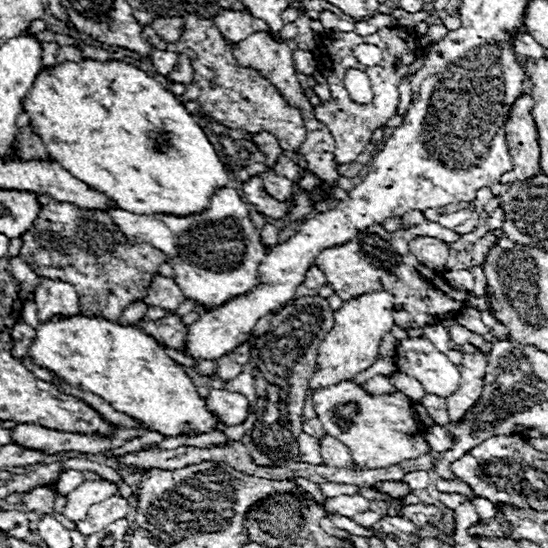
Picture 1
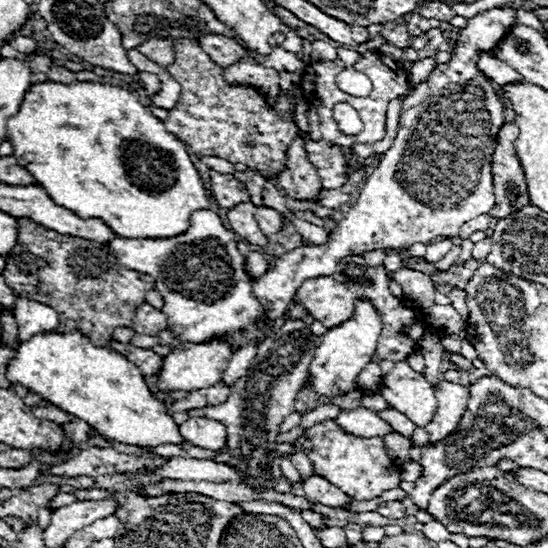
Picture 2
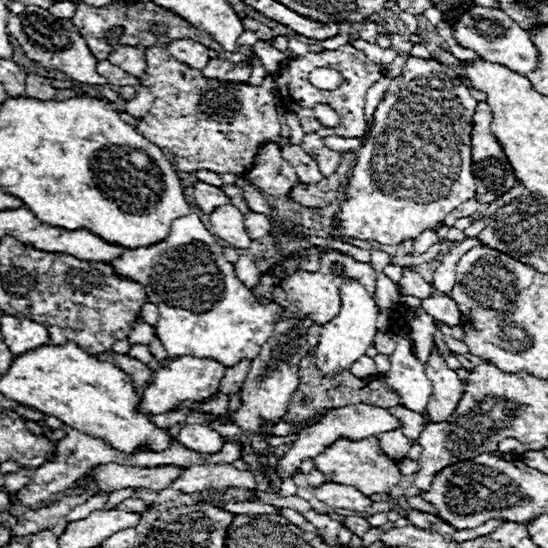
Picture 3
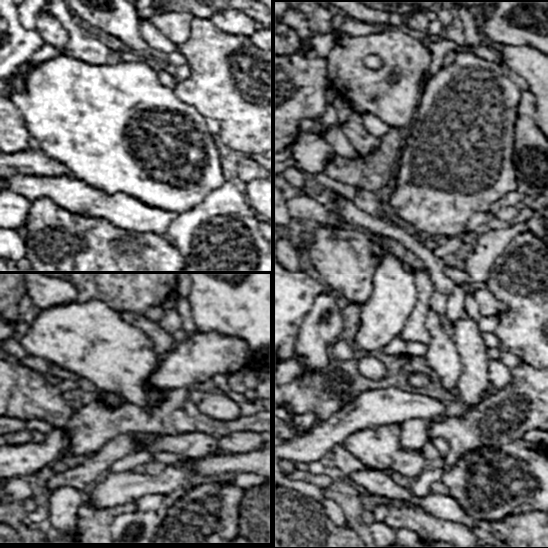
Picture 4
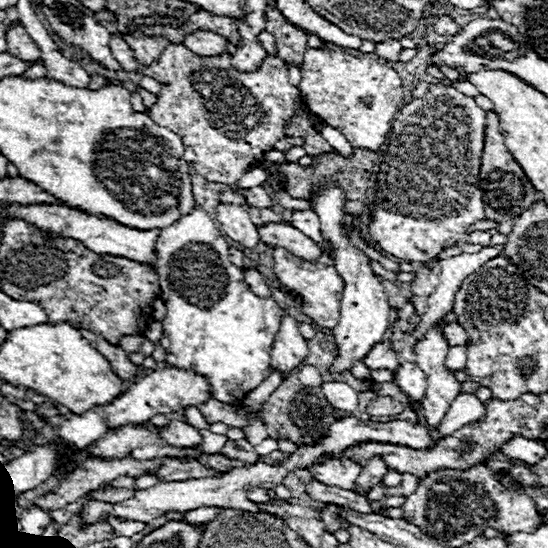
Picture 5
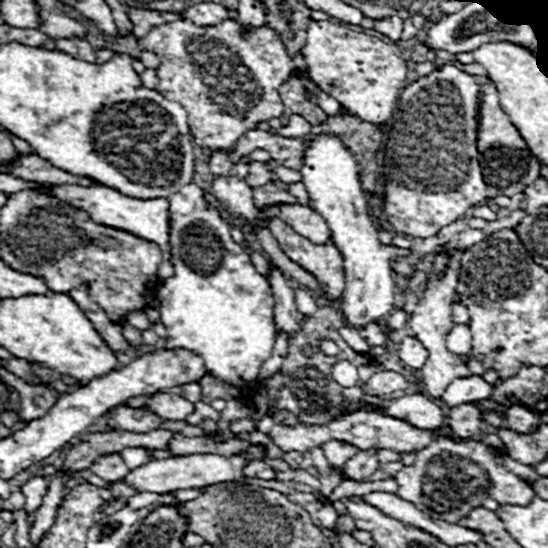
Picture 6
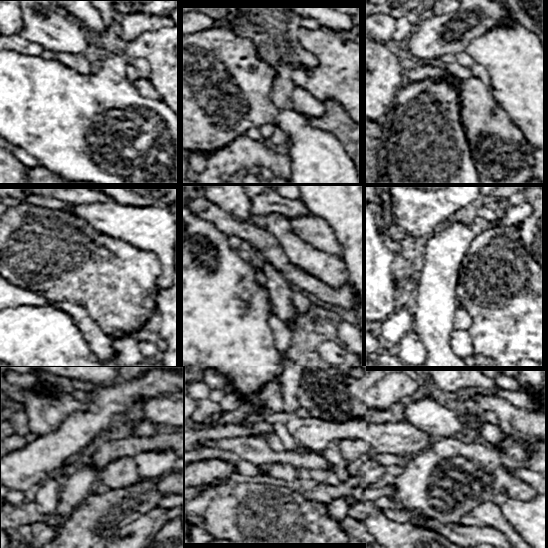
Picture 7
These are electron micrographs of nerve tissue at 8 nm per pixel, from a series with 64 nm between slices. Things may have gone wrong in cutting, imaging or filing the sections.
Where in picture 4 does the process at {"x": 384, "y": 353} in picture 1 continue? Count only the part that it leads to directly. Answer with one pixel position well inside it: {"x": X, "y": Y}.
{"x": 398, "y": 347}

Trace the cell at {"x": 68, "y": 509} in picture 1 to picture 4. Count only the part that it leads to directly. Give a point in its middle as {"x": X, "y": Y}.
{"x": 120, "y": 489}

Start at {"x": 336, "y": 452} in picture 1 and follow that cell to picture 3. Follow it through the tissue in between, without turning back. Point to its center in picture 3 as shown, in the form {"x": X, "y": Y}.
{"x": 341, "y": 496}

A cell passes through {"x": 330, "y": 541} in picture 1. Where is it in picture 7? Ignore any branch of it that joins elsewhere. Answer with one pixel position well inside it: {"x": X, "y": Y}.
{"x": 272, "y": 524}

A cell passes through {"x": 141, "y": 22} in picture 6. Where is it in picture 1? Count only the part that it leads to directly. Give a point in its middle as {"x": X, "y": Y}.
{"x": 171, "y": 29}

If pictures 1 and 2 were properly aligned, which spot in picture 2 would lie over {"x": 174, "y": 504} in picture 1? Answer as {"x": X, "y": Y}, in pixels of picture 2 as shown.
{"x": 155, "y": 531}

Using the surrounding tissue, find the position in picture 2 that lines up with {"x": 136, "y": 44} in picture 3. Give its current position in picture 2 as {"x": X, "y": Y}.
{"x": 164, "y": 32}

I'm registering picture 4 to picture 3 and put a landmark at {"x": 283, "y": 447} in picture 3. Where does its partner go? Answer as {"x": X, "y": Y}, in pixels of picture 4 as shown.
{"x": 314, "y": 427}

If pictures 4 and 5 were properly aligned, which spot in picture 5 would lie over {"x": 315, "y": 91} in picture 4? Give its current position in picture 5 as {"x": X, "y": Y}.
{"x": 287, "y": 116}

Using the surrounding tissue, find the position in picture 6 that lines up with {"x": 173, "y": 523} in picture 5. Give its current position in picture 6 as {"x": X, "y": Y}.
{"x": 174, "y": 498}

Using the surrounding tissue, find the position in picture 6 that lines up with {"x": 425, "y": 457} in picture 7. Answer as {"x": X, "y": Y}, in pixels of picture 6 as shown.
{"x": 418, "y": 453}

